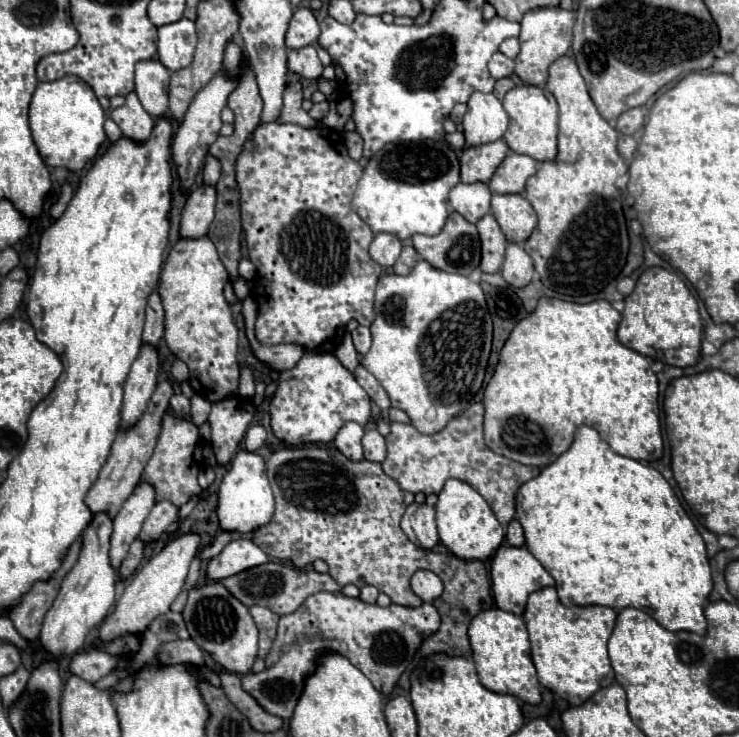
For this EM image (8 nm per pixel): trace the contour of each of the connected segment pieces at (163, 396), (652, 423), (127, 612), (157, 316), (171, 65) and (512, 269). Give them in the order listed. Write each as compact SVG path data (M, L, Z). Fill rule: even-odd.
M169 381L159 383L157 389L155 389L155 393L153 393L153 397L151 397L151 403L149 403L145 415L131 429L119 431L119 435L115 437L113 447L111 447L111 455L109 455L107 463L101 467L97 481L93 483L93 487L89 489L89 493L85 497L85 505L89 507L89 511L93 515L105 511L113 519L119 513L121 505L127 501L127 497L133 493L133 489L139 483L139 477L141 477L141 473L145 469L145 463L153 455L155 441L157 441L157 435L161 431L161 417L163 417L163 413L169 407L171 395L173 395L171 383Z
M541 297L537 307L535 307L535 311L529 313L525 319L521 319L521 323L517 323L517 327L513 327L509 339L505 341L505 345L501 349L497 369L495 369L489 385L485 387L485 397L483 397L483 405L485 405L485 445L491 451L495 451L495 453L499 453L503 457L509 457L509 459L513 459L517 463L541 467L541 465L553 463L555 457L559 457L561 453L565 453L569 449L569 445L573 441L573 433L575 433L577 427L589 425L589 427L599 431L599 435L611 445L611 449L615 453L631 457L631 459L637 459L637 461L647 461L651 453L663 445L659 419L658 379L656 374L649 369L649 363L647 363L647 359L641 353L637 353L633 349L627 349L625 345L619 343L619 339L617 339L619 321L621 321L621 313L615 311L613 305L609 301L603 301L603 299L591 301L591 303L571 303L571 301Z
M187 533L187 535L181 535L181 537L173 537L161 549L159 555L151 557L135 573L131 583L125 587L123 595L119 597L119 601L115 605L115 611L105 617L105 621L103 621L101 629L99 629L101 639L109 641L109 639L115 639L115 637L125 635L125 633L143 633L155 617L167 613L171 603L179 595L183 583L185 583L185 577L187 577L187 571L189 571L189 563L195 557L199 545L201 545L201 539L197 535L193 535L193 533Z
M157 293L149 297L147 309L145 309L145 329L143 329L143 343L159 347L159 341L163 337L163 307Z
M183 17L175 23L159 27L157 57L167 69L177 71L187 67L193 61L195 45L197 45L197 31L193 21Z
M509 243L501 267L503 279L513 287L525 287L533 279L533 261L519 243Z

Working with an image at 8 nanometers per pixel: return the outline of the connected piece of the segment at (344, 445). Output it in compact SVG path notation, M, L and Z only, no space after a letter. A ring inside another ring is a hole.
M345 423L339 433L335 435L335 447L349 457L351 461L361 461L363 459L363 447L361 447L361 435L363 435L363 427L359 423Z

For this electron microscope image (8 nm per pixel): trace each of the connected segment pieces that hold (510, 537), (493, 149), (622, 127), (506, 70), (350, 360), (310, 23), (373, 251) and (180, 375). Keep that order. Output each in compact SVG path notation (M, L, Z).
M513 519L509 525L507 525L507 531L505 531L505 541L513 547L523 547L525 545L525 537L523 537L523 527L517 519Z
M503 139L497 143L485 143L481 147L467 147L461 155L461 181L475 183L475 181L489 181L493 171L505 159L509 147Z
M633 107L633 109L627 109L617 121L615 121L615 129L623 135L633 135L635 131L639 131L645 123L645 115L643 115L643 109L641 107Z
M497 51L491 59L489 59L489 71L495 79L501 79L501 77L511 77L513 75L513 69L515 69L515 61L509 59L507 55L503 55L501 51Z
M346 333L341 341L341 345L335 351L335 357L341 361L341 365L349 371L355 371L355 367L359 365L357 361L357 351L353 347L353 341L350 333Z
M305 7L295 9L289 29L287 29L287 41L285 41L287 47L299 49L299 47L311 45L317 41L317 37L319 37L319 23L317 23L313 11L305 9Z
M377 233L371 247L369 247L369 255L381 267L393 267L393 263L397 261L401 249L403 249L403 243L395 235Z
M175 359L172 363L171 373L177 383L182 383L189 379L189 369L180 359Z

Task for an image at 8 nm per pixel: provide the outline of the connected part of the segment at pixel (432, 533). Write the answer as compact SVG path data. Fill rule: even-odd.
M411 503L401 519L403 533L419 547L433 549L439 543L437 525L435 525L435 507L427 503Z

